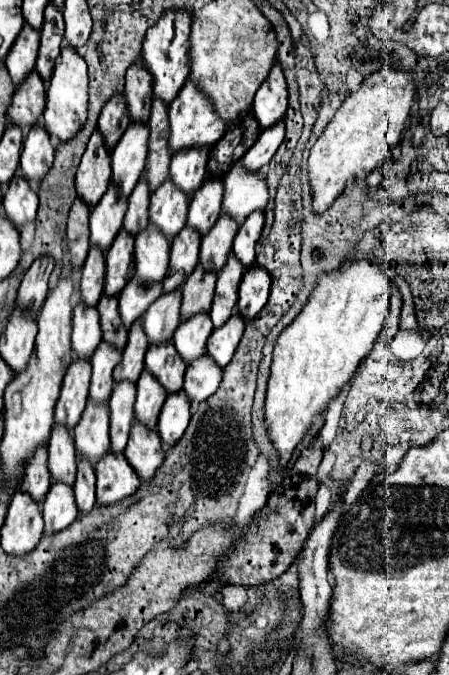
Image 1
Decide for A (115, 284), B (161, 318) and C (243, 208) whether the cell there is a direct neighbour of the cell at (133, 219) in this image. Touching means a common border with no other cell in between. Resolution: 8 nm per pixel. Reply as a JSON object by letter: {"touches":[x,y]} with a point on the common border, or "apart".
{"A":{"touches":[128,232]},"B":"apart","C":"apart"}

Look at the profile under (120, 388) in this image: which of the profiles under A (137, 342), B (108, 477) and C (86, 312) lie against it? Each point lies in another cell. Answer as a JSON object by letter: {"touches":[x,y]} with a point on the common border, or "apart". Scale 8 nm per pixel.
{"A":{"touches":[124,380]},"B":{"touches":[115,451]},"C":"apart"}

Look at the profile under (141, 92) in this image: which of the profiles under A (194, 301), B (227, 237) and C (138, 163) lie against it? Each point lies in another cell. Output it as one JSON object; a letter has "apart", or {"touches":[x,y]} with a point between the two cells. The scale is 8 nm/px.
{"A":"apart","B":"apart","C":{"touches":[140,121]}}

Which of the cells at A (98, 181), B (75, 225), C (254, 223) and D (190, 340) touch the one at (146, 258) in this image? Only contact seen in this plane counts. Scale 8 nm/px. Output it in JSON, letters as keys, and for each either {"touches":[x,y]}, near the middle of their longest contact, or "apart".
{"A":"apart","B":"apart","C":"apart","D":"apart"}

